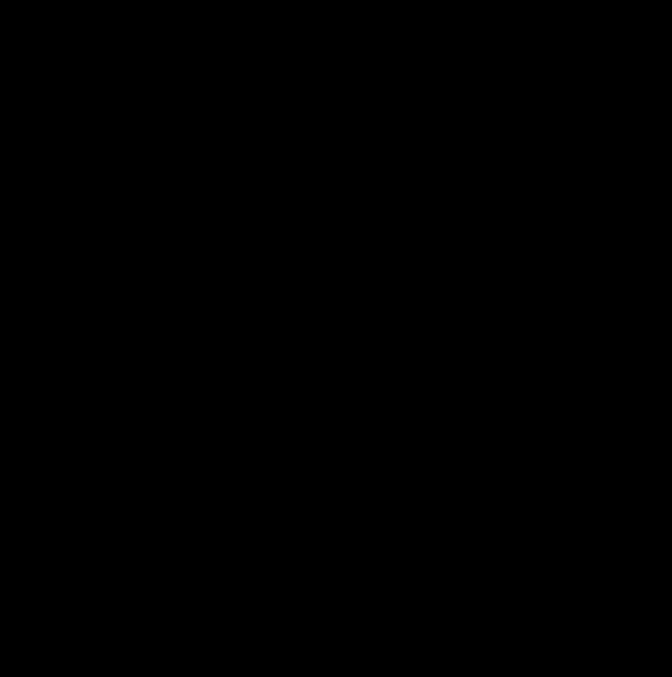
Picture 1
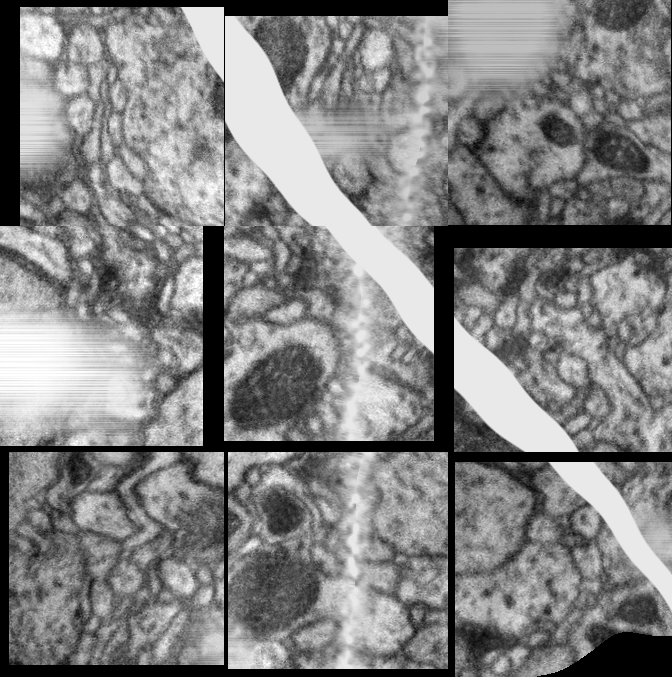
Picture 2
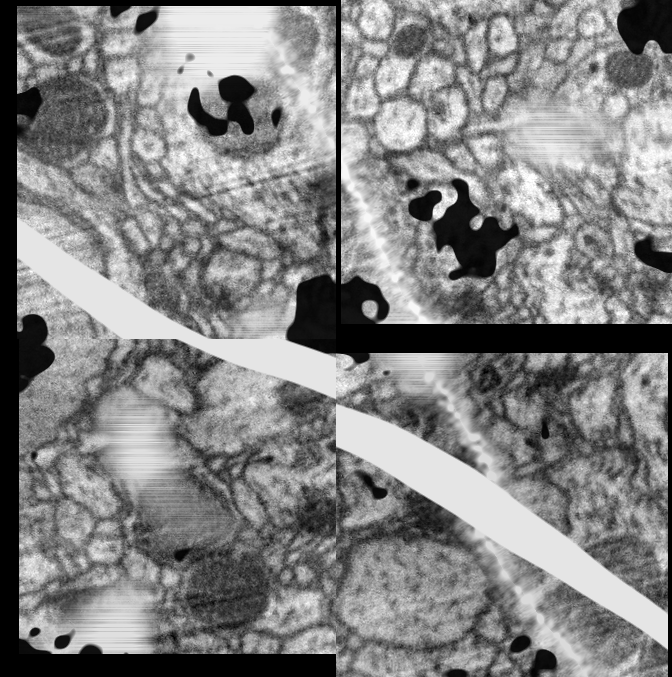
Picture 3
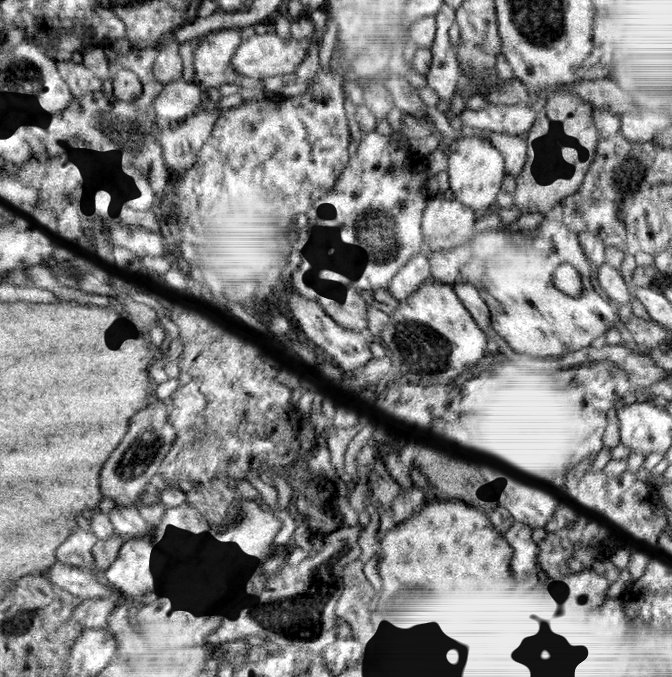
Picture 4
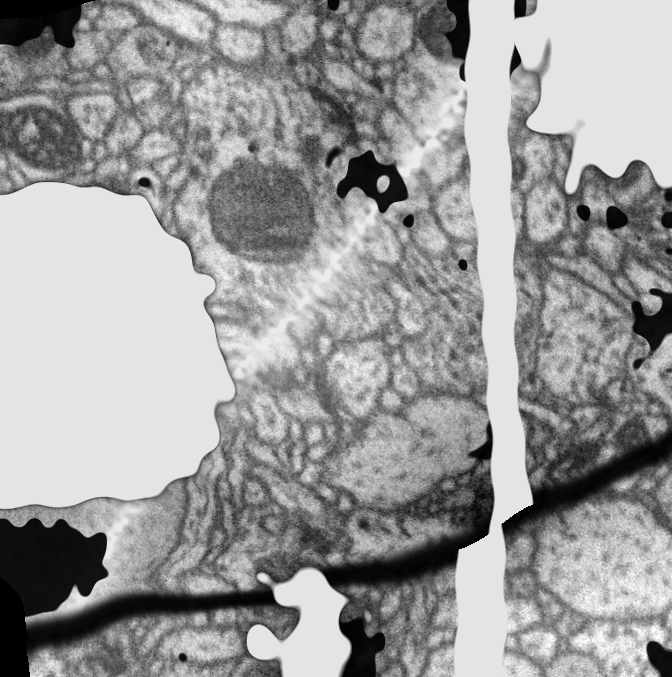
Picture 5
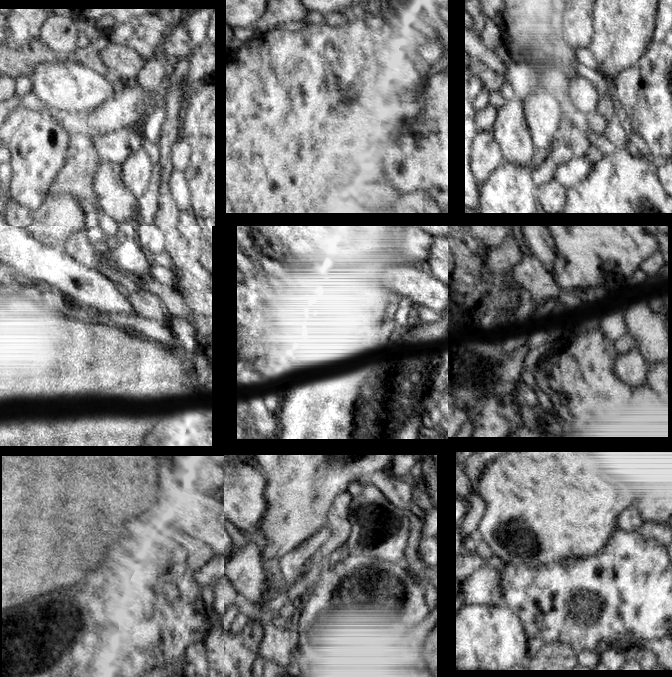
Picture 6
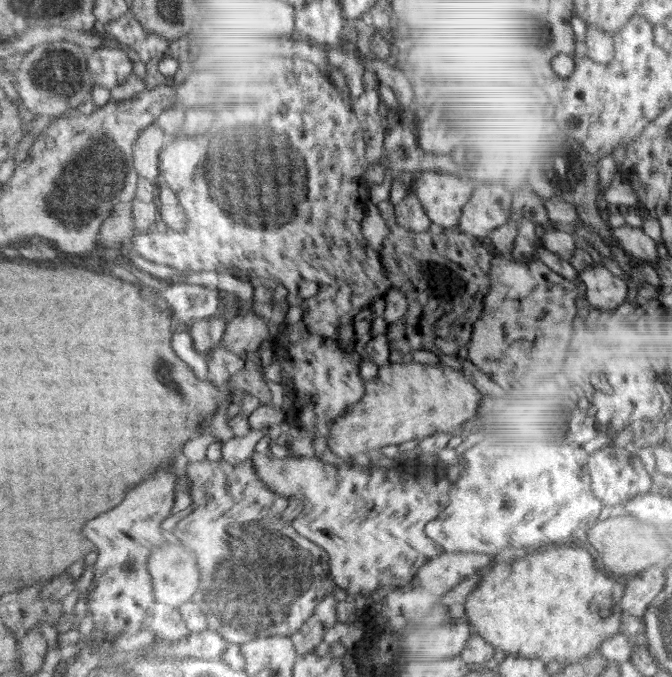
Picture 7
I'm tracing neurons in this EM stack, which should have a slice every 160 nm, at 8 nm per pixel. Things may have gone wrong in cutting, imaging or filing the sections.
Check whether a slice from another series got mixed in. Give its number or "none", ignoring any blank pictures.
none

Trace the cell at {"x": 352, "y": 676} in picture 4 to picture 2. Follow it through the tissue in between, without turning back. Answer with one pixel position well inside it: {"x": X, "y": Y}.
{"x": 383, "y": 576}

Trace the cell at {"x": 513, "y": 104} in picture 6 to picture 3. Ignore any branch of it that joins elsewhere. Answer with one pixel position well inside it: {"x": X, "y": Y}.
{"x": 435, "y": 72}

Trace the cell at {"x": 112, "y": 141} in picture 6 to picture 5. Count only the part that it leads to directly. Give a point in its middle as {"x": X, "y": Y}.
{"x": 157, "y": 145}

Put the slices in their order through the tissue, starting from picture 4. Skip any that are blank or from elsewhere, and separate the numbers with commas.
4, 6, 2, 3, 5, 7

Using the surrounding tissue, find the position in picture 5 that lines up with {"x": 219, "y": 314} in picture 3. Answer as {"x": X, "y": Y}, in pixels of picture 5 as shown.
{"x": 278, "y": 402}

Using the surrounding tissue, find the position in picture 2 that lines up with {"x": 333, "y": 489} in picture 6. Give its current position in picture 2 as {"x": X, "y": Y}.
{"x": 239, "y": 477}

